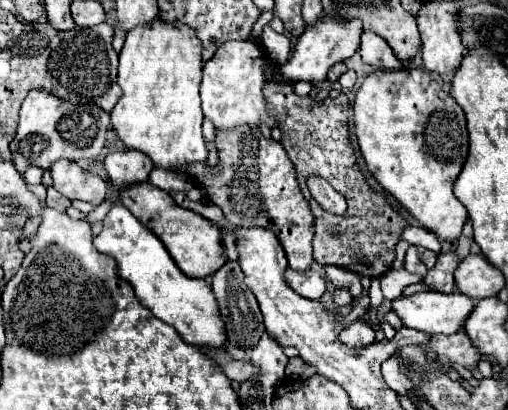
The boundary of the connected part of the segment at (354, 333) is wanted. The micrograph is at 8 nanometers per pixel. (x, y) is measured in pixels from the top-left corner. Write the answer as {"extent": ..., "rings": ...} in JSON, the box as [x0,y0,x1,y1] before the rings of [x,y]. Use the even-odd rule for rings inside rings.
{"extent":[339,319,375,347],"rings":[[[357,319],[355,323],[351,323],[349,327],[343,327],[339,331],[339,339],[347,345],[347,347],[367,347],[375,341],[375,331],[363,321],[363,319]]]}

